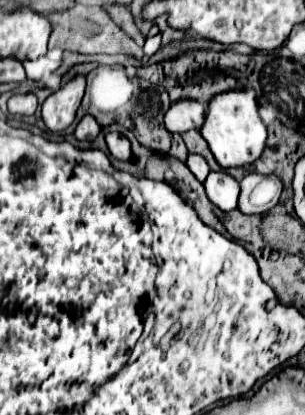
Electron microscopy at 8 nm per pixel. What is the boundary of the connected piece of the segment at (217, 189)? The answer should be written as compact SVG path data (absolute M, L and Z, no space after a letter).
M210 171L208 181L204 181L206 187L206 195L208 199L220 207L224 213L236 211L238 209L238 195L240 195L240 185L236 179L232 179L228 173L224 171Z

